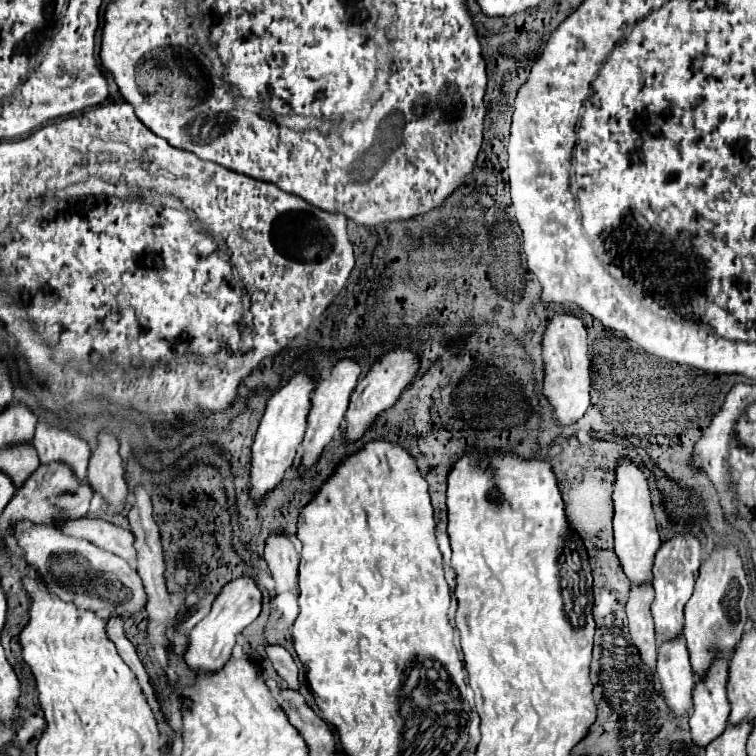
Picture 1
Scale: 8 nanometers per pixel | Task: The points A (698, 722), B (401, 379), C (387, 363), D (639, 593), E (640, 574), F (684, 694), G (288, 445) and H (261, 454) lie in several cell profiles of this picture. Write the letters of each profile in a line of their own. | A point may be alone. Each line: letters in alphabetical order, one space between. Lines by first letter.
A
B C
D
E
F
G H

